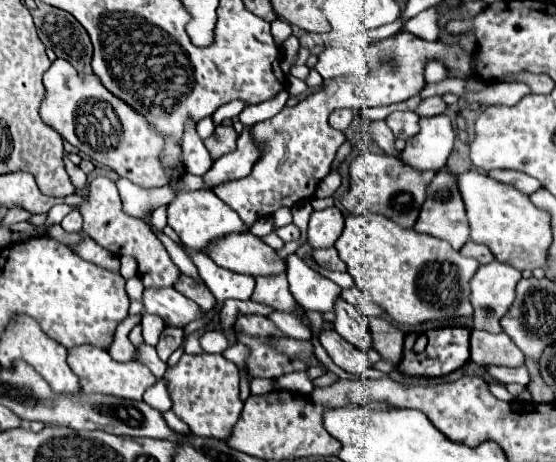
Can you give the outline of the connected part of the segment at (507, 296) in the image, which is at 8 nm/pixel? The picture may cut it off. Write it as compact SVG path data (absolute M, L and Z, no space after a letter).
M489 262L479 266L471 280L471 304L475 330L501 332L499 320L515 300L515 286L521 272L503 262Z

